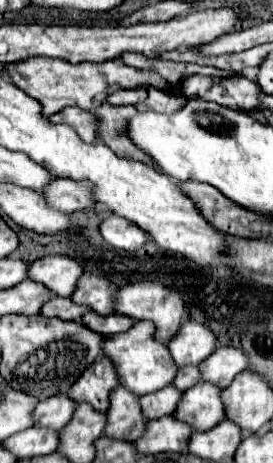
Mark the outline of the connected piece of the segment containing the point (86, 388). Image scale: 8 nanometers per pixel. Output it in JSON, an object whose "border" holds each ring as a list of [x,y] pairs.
{"border":[[[99,356],[97,362],[93,362],[81,374],[81,378],[71,386],[69,396],[73,396],[73,400],[77,404],[89,402],[95,410],[107,412],[109,410],[109,394],[117,386],[119,386],[119,378],[117,378],[115,364],[109,358]]]}

